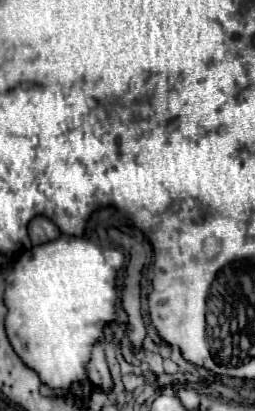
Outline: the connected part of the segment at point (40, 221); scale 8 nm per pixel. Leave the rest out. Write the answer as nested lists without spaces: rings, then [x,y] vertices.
[[[37,216],[29,224],[29,238],[31,238],[31,242],[35,246],[51,242],[51,240],[57,240],[59,236],[61,236],[59,228],[49,218],[45,218],[45,216]]]

